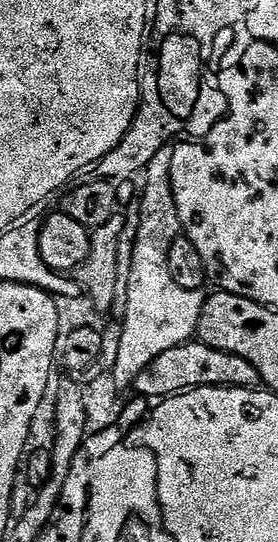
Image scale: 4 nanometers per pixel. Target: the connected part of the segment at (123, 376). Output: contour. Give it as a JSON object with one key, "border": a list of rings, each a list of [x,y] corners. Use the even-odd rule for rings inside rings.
{"border":[[[161,151],[144,169],[143,176],[146,176],[145,193],[139,198],[141,221],[138,236],[134,240],[123,338],[112,369],[122,390],[132,389],[139,374],[143,374],[143,370],[147,370],[147,366],[151,366],[159,354],[167,354],[167,350],[175,350],[175,346],[190,343],[194,339],[206,298],[204,291],[187,290],[179,286],[175,278],[171,278],[169,251],[183,232],[173,193],[171,152]]]}

